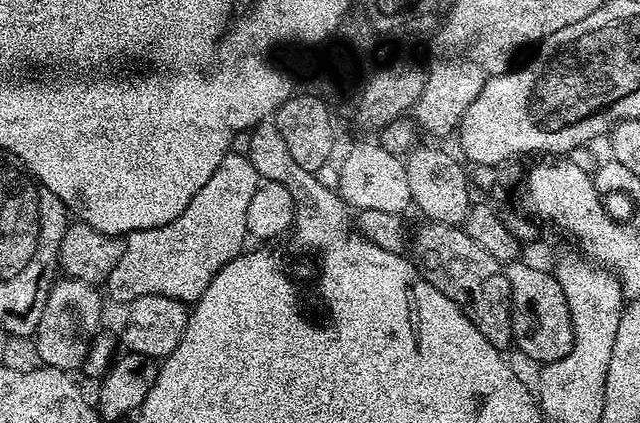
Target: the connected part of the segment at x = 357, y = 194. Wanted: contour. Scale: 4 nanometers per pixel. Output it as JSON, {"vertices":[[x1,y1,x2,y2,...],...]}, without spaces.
{"vertices":[[376,141,360,143,347,153,338,171,336,190,339,200,356,211,375,209,399,215,412,205,405,162,399,156,388,153]]}

